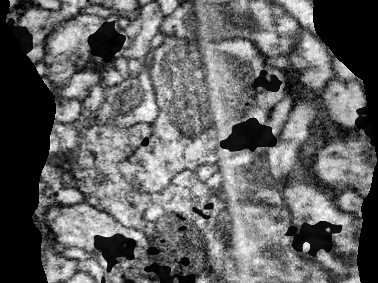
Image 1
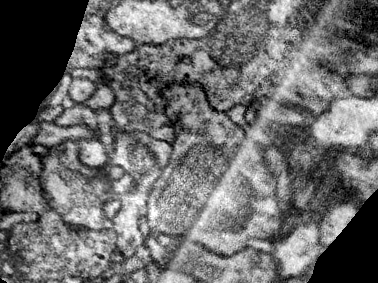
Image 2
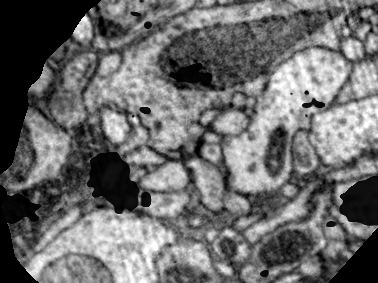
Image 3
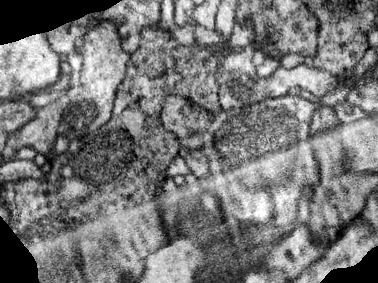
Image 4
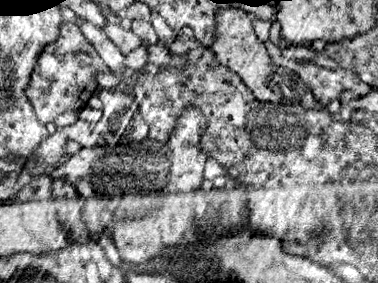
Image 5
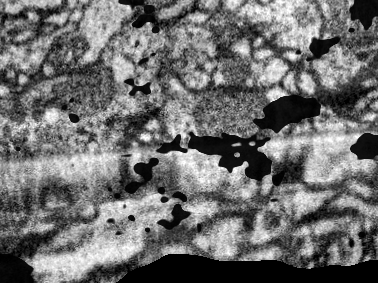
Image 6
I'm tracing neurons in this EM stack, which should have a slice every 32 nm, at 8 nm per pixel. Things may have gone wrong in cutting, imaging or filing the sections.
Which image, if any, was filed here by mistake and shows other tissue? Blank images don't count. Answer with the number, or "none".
3

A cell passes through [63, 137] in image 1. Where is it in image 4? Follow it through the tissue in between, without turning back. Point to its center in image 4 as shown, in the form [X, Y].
[184, 35]

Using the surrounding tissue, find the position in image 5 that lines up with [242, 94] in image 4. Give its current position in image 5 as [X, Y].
[124, 129]

